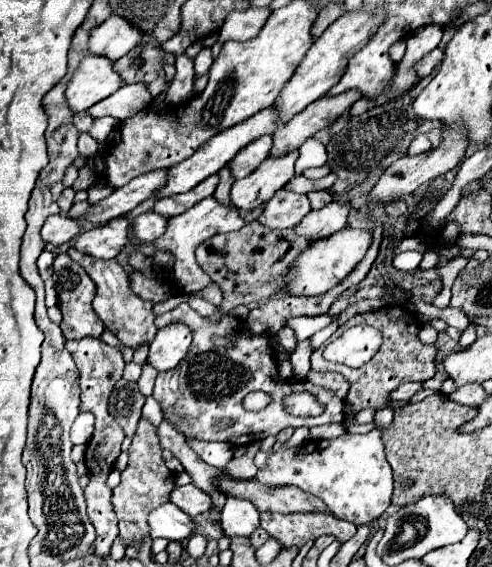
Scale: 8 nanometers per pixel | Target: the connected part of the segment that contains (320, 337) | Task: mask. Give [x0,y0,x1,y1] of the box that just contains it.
[311,323,339,349]

